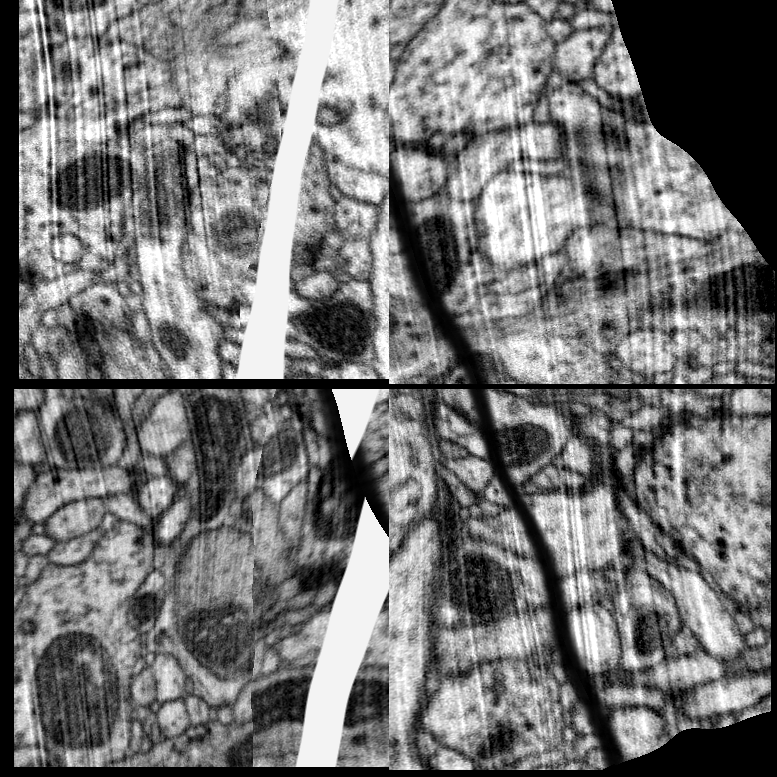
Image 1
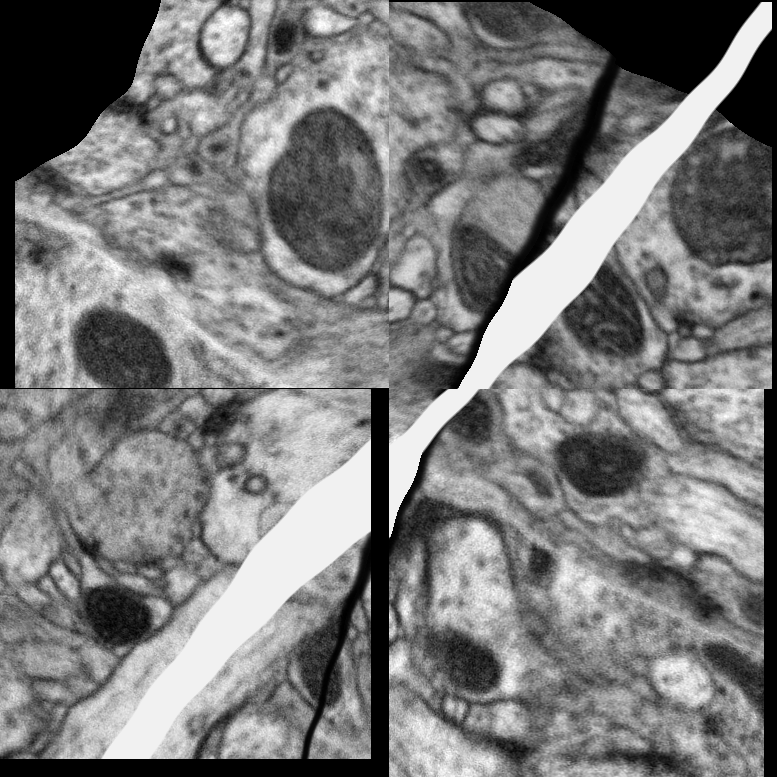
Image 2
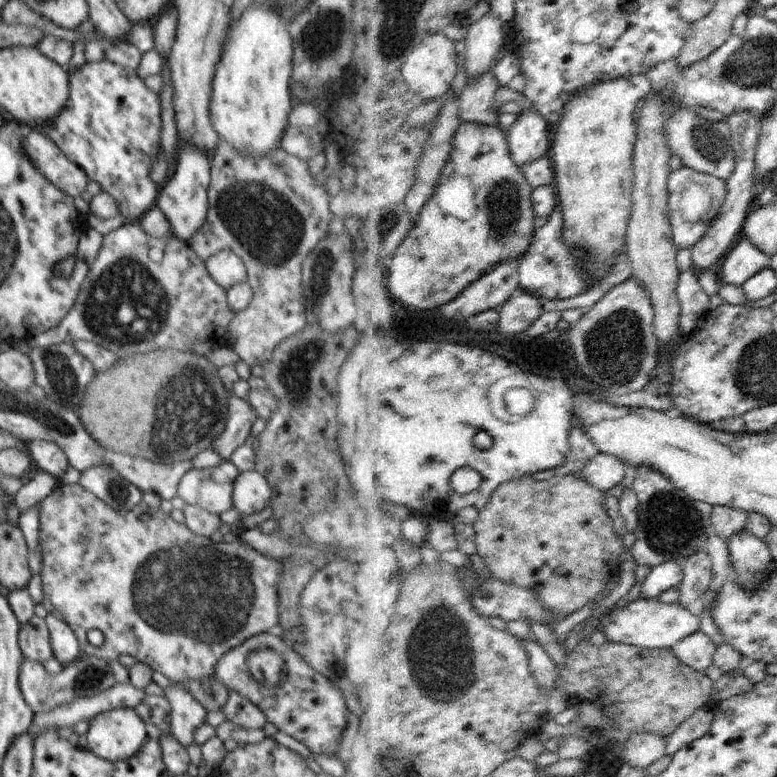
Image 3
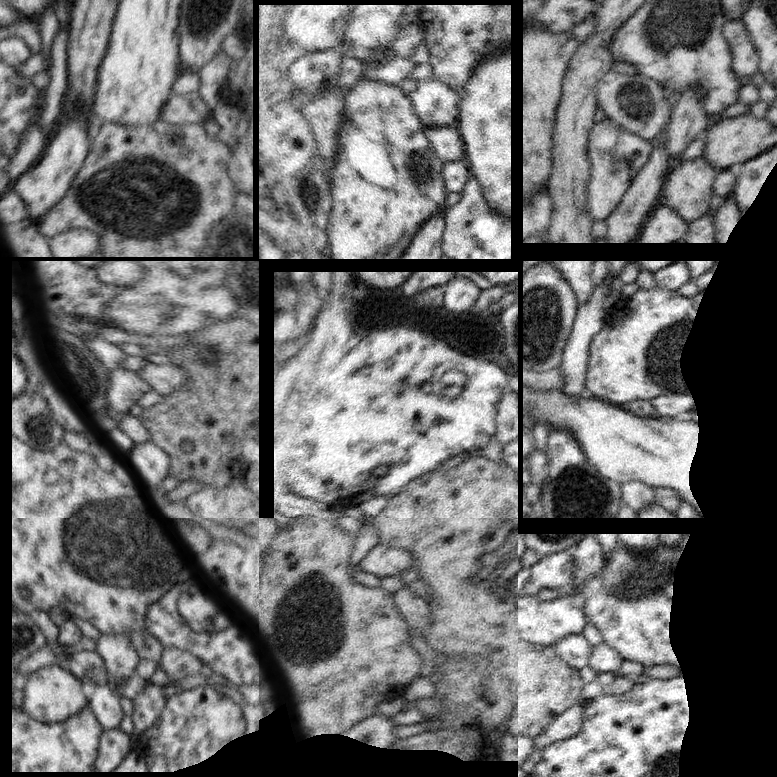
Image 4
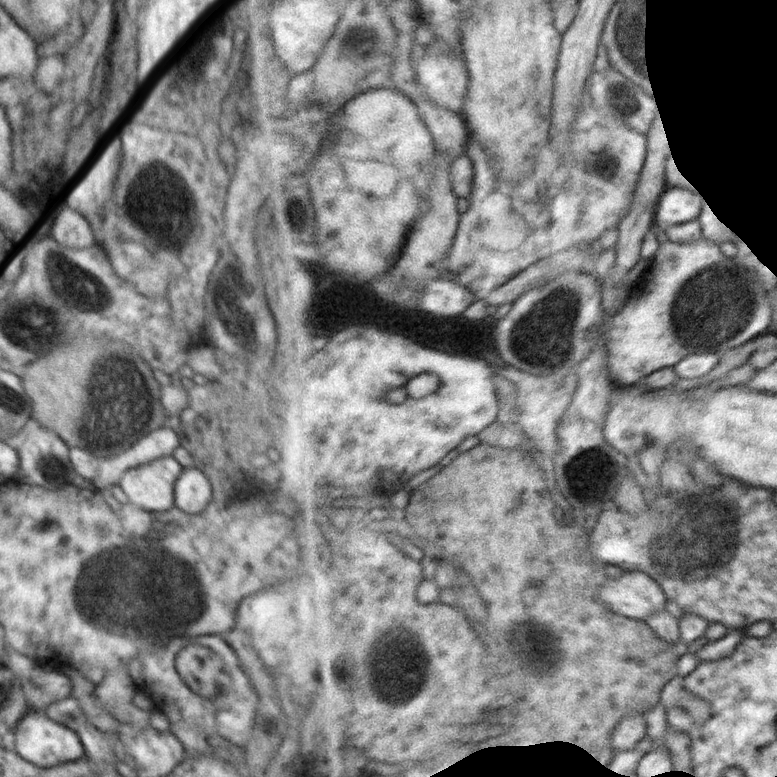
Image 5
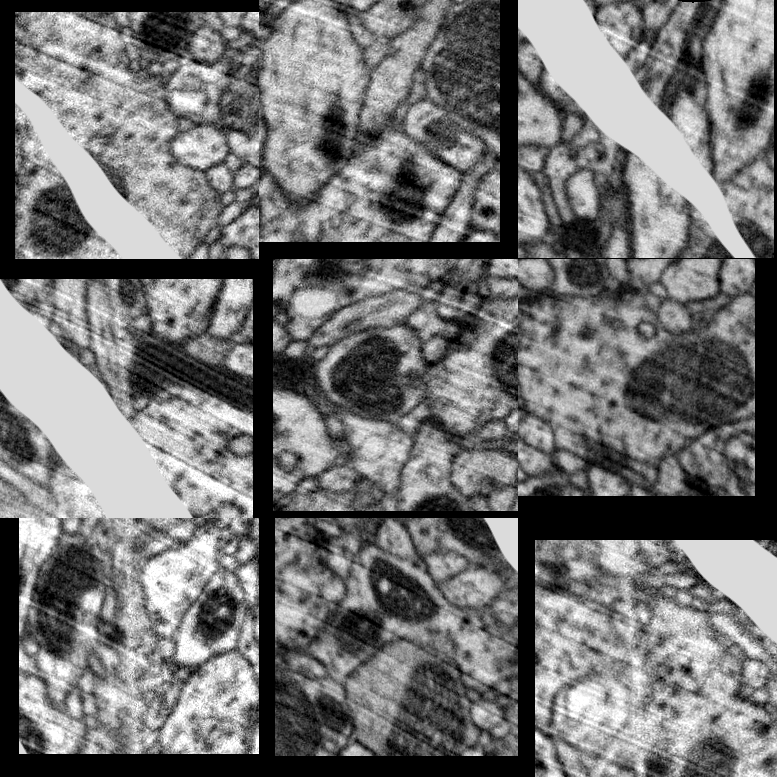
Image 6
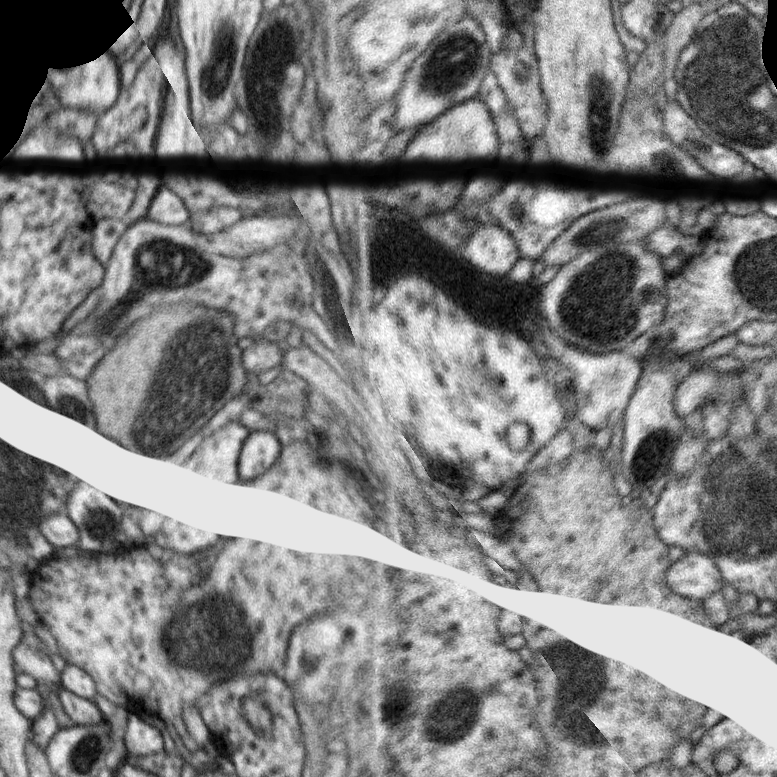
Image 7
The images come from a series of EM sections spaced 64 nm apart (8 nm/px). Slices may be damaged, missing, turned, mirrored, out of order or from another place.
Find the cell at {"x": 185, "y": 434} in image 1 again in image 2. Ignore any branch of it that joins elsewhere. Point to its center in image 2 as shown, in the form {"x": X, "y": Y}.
{"x": 554, "y": 74}

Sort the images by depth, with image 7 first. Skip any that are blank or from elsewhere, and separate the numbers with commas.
7, 6, 5, 4, 3, 2, 1

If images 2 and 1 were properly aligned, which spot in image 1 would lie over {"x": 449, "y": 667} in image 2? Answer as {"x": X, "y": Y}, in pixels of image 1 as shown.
{"x": 513, "y": 456}

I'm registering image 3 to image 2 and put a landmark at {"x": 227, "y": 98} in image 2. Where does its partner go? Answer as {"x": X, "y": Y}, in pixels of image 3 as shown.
{"x": 169, "y": 703}

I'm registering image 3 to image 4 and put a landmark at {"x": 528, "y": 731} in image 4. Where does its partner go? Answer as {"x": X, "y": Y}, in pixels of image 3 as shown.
{"x": 660, "y": 733}

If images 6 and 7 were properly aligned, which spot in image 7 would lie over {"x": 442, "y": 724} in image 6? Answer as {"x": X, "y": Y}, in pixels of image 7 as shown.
{"x": 203, "y": 384}

